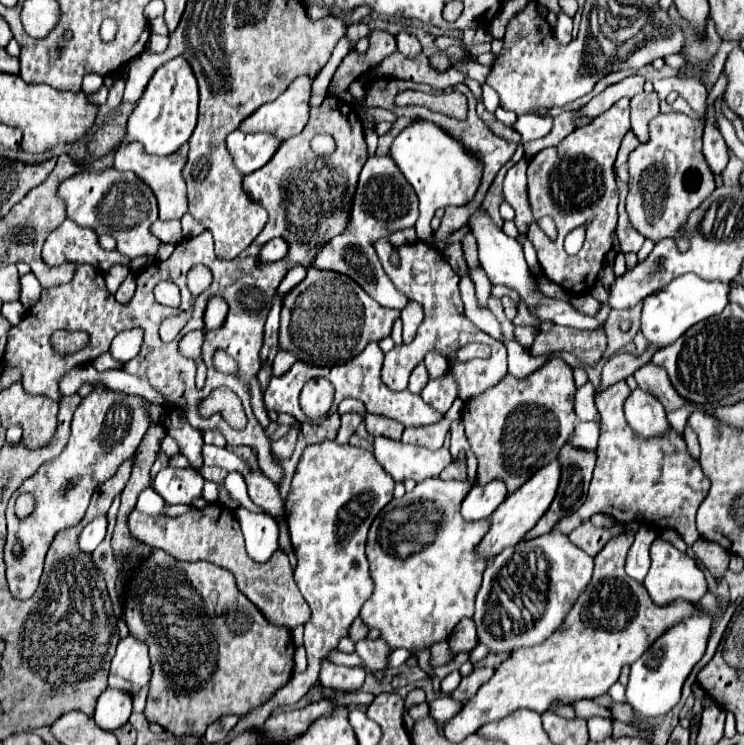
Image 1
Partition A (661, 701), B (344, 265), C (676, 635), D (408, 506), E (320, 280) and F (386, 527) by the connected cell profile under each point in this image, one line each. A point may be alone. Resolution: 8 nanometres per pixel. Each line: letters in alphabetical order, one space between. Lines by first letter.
A C
B
D F
E

